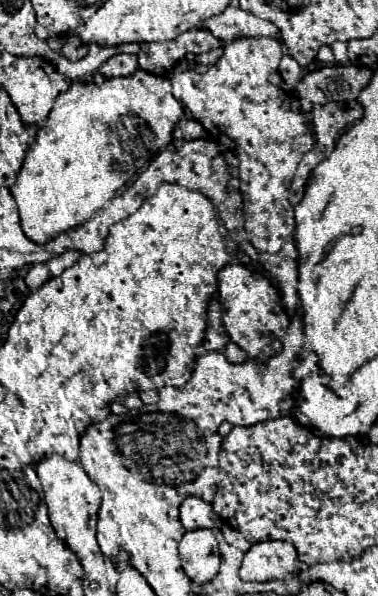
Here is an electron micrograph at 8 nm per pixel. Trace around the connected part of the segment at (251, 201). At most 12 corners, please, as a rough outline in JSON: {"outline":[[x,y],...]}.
{"outline":[[236,39],[176,97],[238,159],[256,259],[296,303],[288,187],[314,139],[282,43]]}

